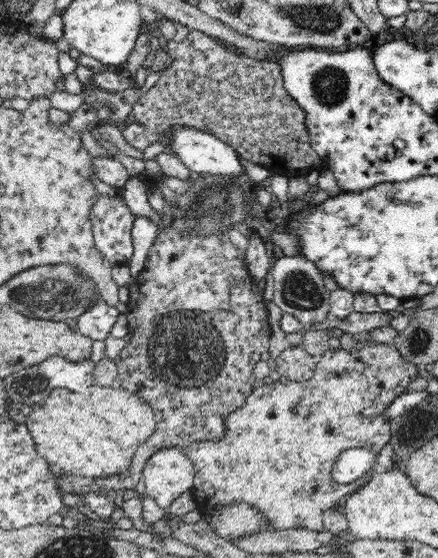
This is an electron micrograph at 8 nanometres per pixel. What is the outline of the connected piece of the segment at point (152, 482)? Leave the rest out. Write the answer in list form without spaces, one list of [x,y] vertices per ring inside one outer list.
[[[177,447],[165,448],[153,453],[142,470],[145,496],[151,496],[161,508],[173,504],[176,498],[185,495],[194,484],[194,464]]]

